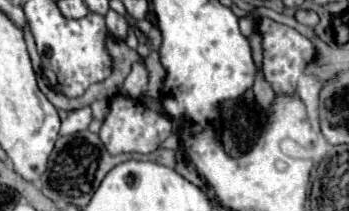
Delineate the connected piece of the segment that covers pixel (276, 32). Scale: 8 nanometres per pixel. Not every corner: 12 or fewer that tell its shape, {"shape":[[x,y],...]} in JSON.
{"shape":[[259,19],[263,71],[293,93],[315,47],[299,31]]}

